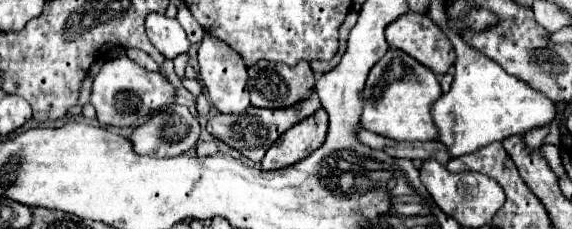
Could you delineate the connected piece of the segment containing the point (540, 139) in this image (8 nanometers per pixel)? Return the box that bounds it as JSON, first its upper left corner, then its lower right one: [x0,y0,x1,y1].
[524,125,550,149]

